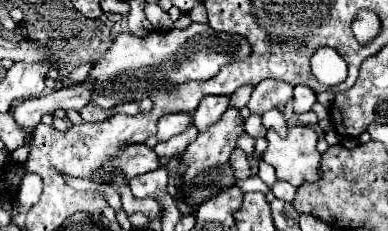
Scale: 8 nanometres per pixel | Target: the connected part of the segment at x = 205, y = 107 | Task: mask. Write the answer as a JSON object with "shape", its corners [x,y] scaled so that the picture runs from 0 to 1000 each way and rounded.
{"shape":[[[531,416],[515,433],[510,468],[500,476],[500,545],[526,571],[536,545],[546,545],[588,468],[593,424],[588,416]]]}

